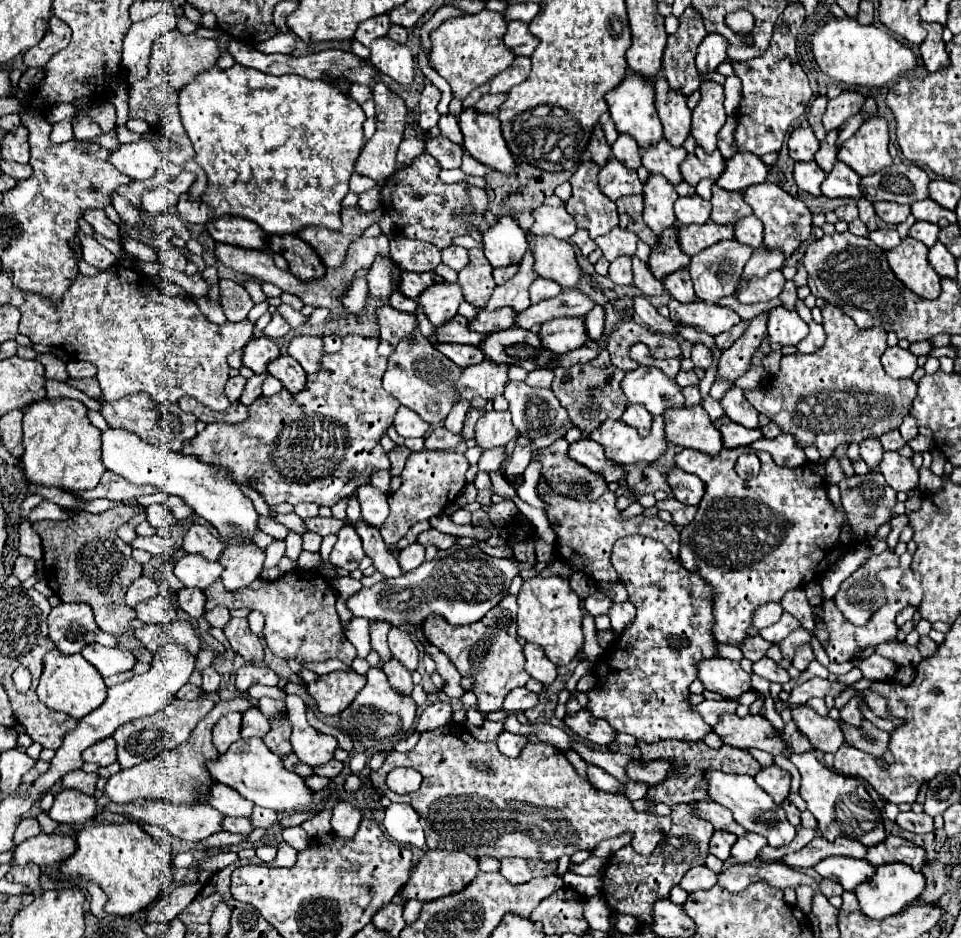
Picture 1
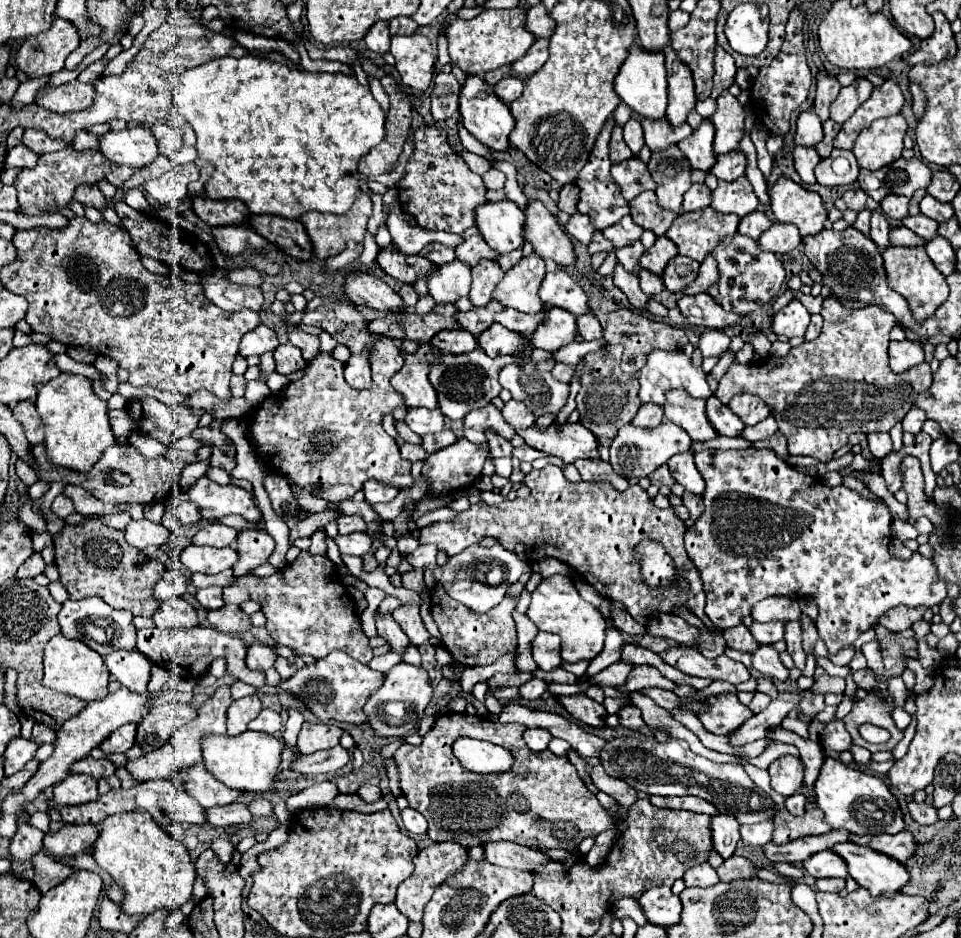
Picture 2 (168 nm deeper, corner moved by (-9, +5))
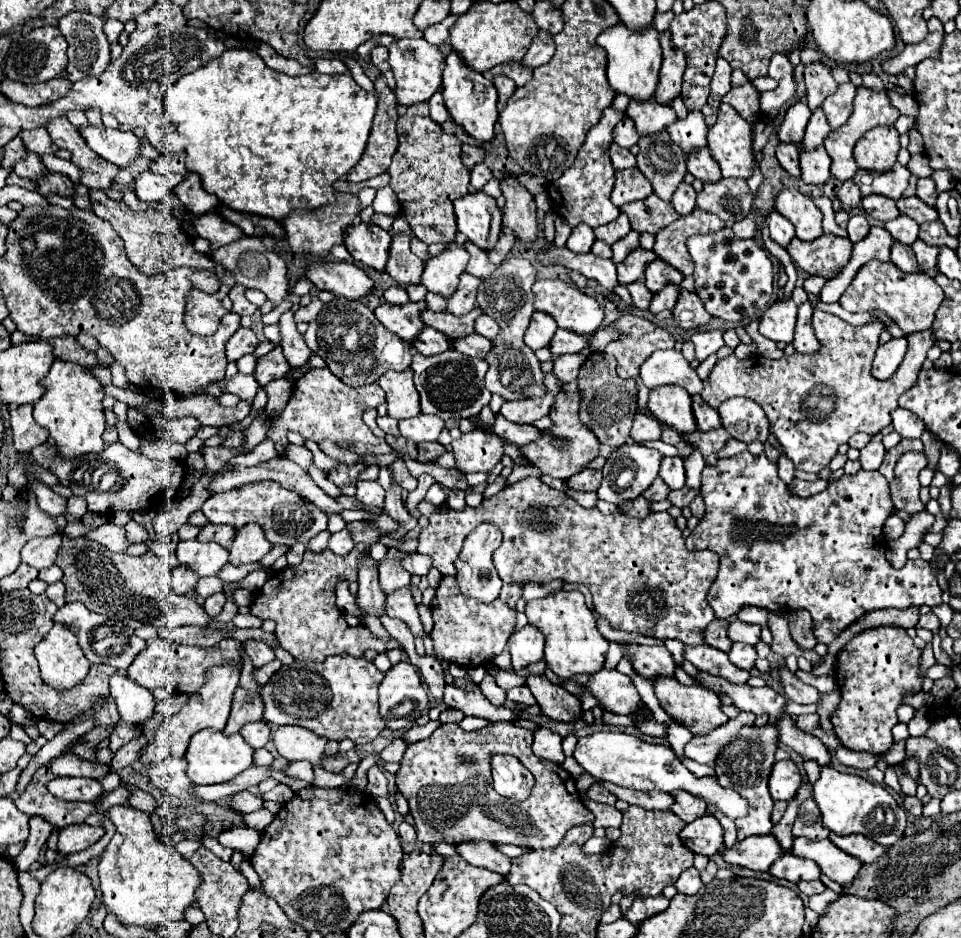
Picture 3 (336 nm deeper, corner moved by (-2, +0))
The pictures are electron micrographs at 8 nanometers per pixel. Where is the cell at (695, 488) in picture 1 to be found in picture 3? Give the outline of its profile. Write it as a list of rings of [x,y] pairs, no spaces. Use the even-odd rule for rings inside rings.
[[[680,456],[674,458],[664,458],[660,462],[660,472],[658,476],[672,488],[672,490],[680,490],[686,482],[686,472],[684,472],[684,464]]]

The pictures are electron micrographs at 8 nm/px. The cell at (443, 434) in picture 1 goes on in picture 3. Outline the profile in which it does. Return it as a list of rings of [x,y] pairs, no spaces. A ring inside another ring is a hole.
[[[420,442],[418,444],[418,462],[434,462],[446,452],[446,448],[440,442]]]

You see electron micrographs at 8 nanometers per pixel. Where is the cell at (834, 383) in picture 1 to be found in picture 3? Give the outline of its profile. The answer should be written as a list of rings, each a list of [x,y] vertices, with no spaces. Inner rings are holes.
[[[814,310],[814,332],[820,340],[820,352],[818,354],[792,354],[792,356],[782,356],[780,360],[768,360],[760,356],[752,356],[746,360],[736,358],[734,354],[718,360],[710,372],[710,376],[704,382],[702,398],[706,400],[708,406],[718,408],[724,400],[734,398],[734,396],[746,396],[760,404],[770,420],[770,432],[778,438],[778,442],[784,448],[784,454],[794,462],[798,470],[804,472],[814,472],[818,474],[822,468],[828,468],[830,460],[836,456],[838,446],[848,442],[848,438],[856,432],[866,432],[866,434],[878,434],[882,428],[890,424],[890,412],[898,408],[898,398],[902,392],[910,388],[910,384],[916,384],[918,372],[922,369],[926,360],[928,350],[935,344],[932,330],[928,329],[906,336],[908,349],[904,360],[898,367],[894,376],[890,380],[876,380],[870,376],[872,370],[872,360],[874,352],[878,348],[878,336],[884,330],[882,322],[872,322],[862,328],[850,326],[844,320],[840,320],[834,314],[826,314],[820,310]]]

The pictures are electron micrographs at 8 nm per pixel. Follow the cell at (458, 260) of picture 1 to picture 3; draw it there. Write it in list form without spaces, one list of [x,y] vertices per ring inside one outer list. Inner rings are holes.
[[[464,242],[464,246],[466,246],[468,254],[470,254],[470,262],[466,266],[466,272],[472,274],[472,276],[476,276],[476,278],[480,278],[480,280],[488,278],[494,272],[496,266],[488,260],[486,252],[482,248],[478,248],[476,244],[472,244],[472,242]]]

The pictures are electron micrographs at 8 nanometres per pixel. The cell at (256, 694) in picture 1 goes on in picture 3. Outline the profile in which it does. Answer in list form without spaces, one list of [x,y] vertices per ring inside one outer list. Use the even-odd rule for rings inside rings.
[[[162,638],[148,640],[146,652],[140,652],[140,656],[134,660],[134,664],[128,668],[128,678],[134,680],[136,684],[154,690],[154,688],[166,688],[172,694],[192,694],[200,684],[204,684],[204,672],[210,666],[216,664],[226,664],[226,660],[236,660],[242,666],[242,656],[240,656],[240,646],[242,642],[224,638],[220,644],[212,648],[200,648],[200,646],[180,646],[166,642]]]

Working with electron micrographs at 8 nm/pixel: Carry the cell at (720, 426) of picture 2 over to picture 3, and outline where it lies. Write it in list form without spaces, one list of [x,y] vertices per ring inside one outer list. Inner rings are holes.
[[[700,394],[692,396],[692,412],[694,412],[694,418],[696,418],[696,426],[698,430],[702,432],[708,432],[712,428],[720,428],[720,416],[714,408],[710,408],[702,398]]]

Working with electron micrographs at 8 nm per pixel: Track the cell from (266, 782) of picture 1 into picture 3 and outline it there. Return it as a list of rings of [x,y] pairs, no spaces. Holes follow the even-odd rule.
[[[200,730],[190,738],[188,750],[184,754],[184,760],[188,762],[186,774],[194,784],[218,784],[228,782],[234,776],[238,776],[242,770],[252,766],[252,754],[254,750],[244,742],[240,734],[224,736],[216,730]]]

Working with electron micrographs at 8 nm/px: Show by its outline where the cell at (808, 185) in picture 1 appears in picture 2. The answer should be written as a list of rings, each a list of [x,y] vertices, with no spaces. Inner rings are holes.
[[[795,147],[793,151],[793,159],[795,159],[795,169],[799,173],[799,177],[807,183],[807,185],[815,185],[817,179],[815,179],[815,167],[819,165],[821,157],[815,149],[811,147]]]

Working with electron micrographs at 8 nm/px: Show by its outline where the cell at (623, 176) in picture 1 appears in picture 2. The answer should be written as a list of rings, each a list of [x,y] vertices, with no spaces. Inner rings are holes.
[[[631,157],[627,161],[613,163],[611,177],[621,187],[621,193],[627,201],[635,199],[639,193],[647,189],[655,189],[655,181],[651,179],[647,165],[639,157]]]

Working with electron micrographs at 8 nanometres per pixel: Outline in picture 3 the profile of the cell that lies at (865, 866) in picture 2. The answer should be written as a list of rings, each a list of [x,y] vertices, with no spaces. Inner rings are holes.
[[[794,838],[792,854],[814,860],[822,874],[838,884],[850,884],[862,866],[854,856],[840,852],[840,848],[836,848],[830,840],[816,842],[810,838]]]

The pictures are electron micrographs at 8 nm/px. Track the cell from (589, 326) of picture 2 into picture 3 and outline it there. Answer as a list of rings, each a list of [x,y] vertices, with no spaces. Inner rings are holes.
[[[558,328],[548,348],[554,356],[562,356],[562,354],[576,354],[584,350],[586,344],[588,344],[586,336],[576,336],[574,332],[564,332],[564,328]]]

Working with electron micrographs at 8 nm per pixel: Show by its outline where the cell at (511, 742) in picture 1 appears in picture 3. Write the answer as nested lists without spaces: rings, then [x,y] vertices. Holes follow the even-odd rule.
[[[538,728],[534,732],[534,744],[532,750],[536,752],[536,756],[550,760],[554,764],[562,764],[564,762],[564,752],[562,752],[562,736],[558,732],[546,730],[546,728]]]

